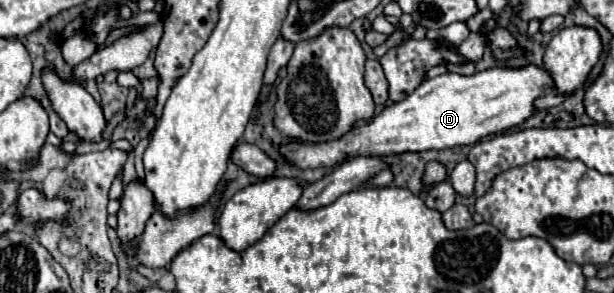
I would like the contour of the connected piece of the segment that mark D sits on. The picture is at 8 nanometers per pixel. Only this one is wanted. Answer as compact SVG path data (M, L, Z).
M535 64L521 68L495 66L471 76L443 74L425 80L411 96L387 106L369 122L355 124L355 128L339 140L325 144L289 144L283 146L281 152L299 168L317 168L337 164L347 154L381 156L475 144L491 134L501 134L521 126L525 120L535 116L535 100L547 90L553 90L553 76L549 70Z

